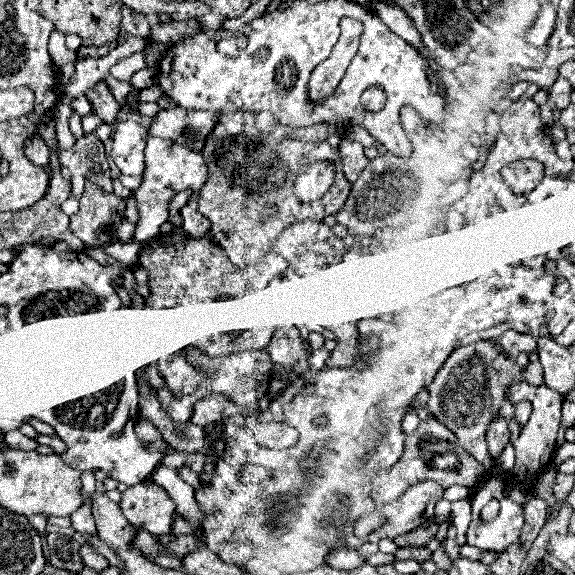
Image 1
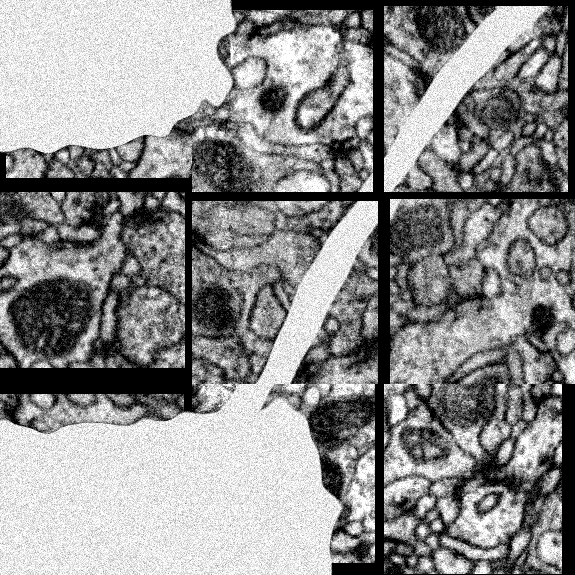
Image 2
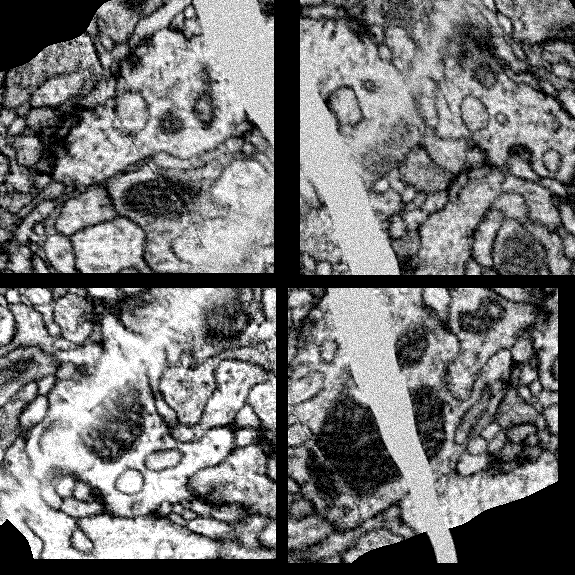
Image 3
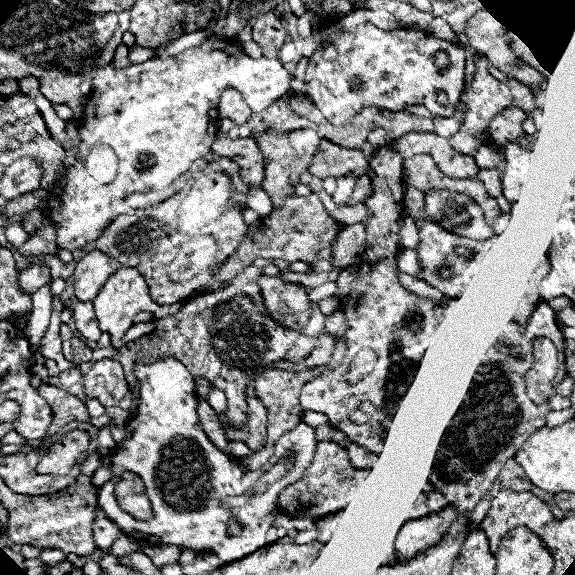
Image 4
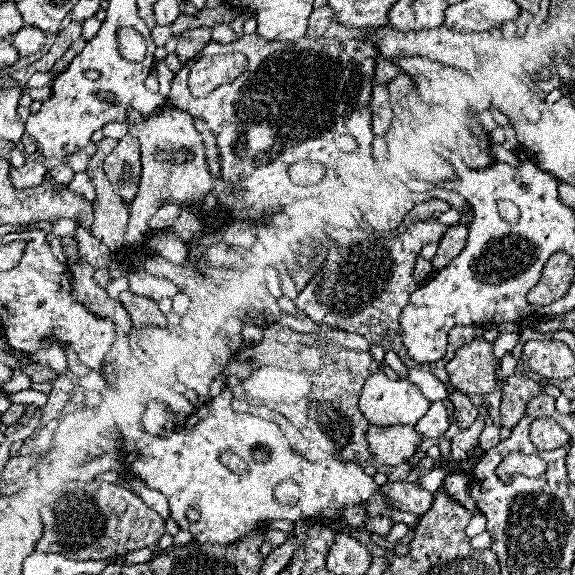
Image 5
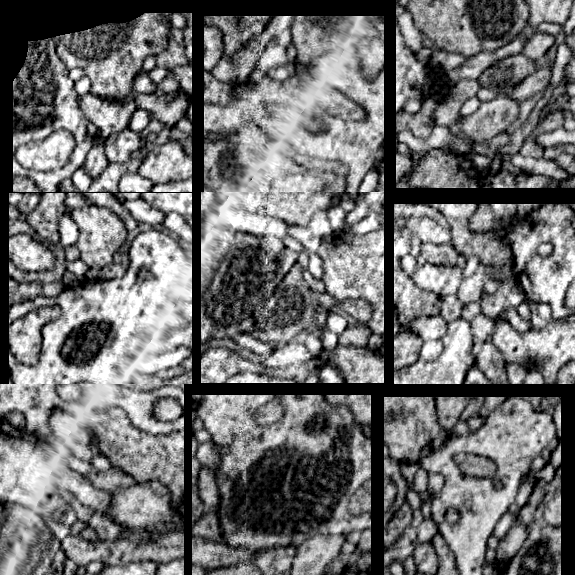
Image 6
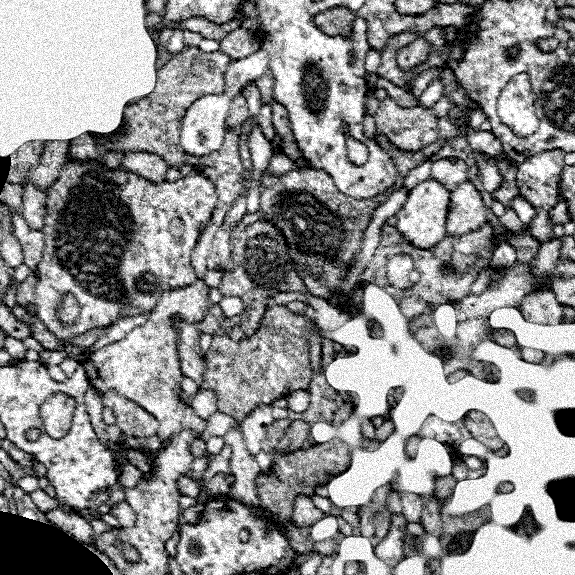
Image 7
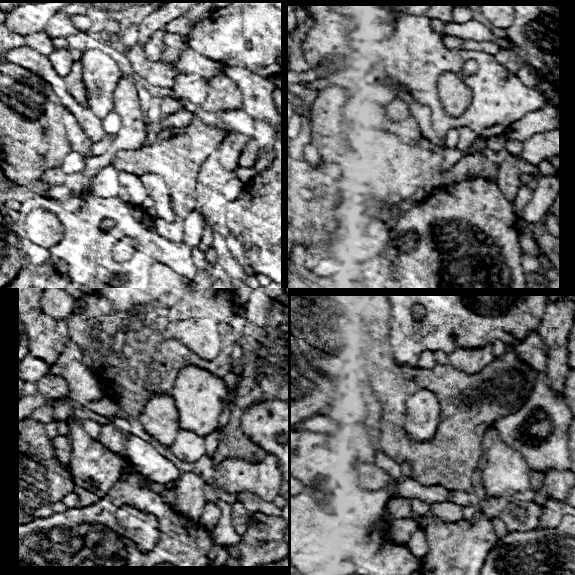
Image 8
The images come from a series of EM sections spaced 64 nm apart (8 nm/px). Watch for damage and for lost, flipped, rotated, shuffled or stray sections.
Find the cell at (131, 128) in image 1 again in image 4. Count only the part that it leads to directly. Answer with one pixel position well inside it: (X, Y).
(84, 314)

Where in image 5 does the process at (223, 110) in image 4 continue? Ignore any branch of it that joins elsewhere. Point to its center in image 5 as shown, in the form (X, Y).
(157, 416)

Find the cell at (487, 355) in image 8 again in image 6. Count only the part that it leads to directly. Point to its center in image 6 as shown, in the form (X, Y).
(207, 454)

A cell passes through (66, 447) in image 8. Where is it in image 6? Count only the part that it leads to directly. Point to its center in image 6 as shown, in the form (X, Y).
(142, 85)

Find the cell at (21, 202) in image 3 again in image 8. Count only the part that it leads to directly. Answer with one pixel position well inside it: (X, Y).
(84, 385)

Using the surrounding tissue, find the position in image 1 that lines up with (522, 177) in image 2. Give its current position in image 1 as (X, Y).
(514, 132)

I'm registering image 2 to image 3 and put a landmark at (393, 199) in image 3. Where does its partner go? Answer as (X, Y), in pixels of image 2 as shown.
(396, 288)

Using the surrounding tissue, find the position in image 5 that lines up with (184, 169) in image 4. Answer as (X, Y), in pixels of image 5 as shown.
(246, 417)

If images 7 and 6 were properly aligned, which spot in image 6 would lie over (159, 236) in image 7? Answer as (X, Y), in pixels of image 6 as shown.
(273, 429)

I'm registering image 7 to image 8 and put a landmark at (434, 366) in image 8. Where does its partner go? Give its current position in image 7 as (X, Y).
(176, 168)

